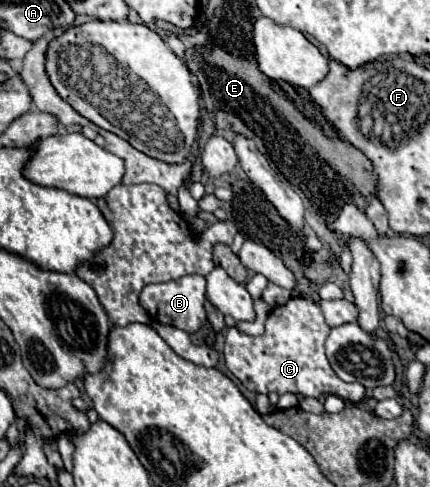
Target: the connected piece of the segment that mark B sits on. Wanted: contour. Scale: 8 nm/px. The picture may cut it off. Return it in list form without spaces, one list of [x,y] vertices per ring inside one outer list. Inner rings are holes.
[[[191,274],[191,276],[183,276],[171,282],[163,282],[163,284],[147,284],[141,294],[139,294],[139,304],[147,310],[147,314],[159,322],[159,324],[169,324],[175,328],[185,330],[187,334],[195,334],[201,328],[207,328],[207,336],[205,336],[205,344],[213,346],[215,344],[215,330],[211,328],[211,324],[207,322],[205,316],[205,278],[199,274]]]

